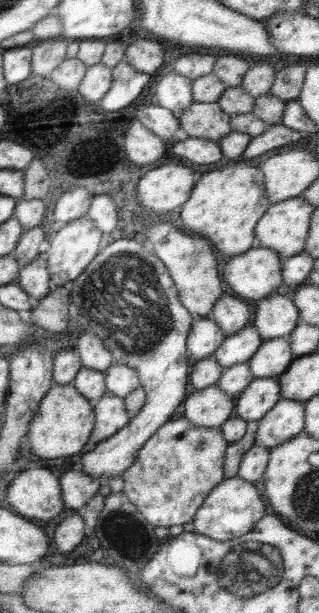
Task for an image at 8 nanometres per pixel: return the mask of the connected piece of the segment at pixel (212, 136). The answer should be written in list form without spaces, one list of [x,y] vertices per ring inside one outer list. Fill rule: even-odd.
[[[194,102],[183,110],[183,113],[179,116],[179,121],[181,128],[192,138],[204,138],[219,142],[224,136],[228,136],[233,132],[231,115],[224,112],[217,102]]]

